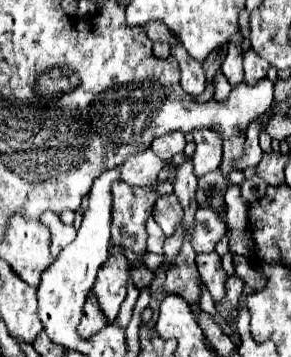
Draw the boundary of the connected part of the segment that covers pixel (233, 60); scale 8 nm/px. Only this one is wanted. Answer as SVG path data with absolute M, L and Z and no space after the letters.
M237 40L235 46L229 46L229 54L225 56L225 60L221 64L221 70L227 76L231 86L235 86L243 80L243 64L241 62L243 62L243 54L241 54L241 46Z

